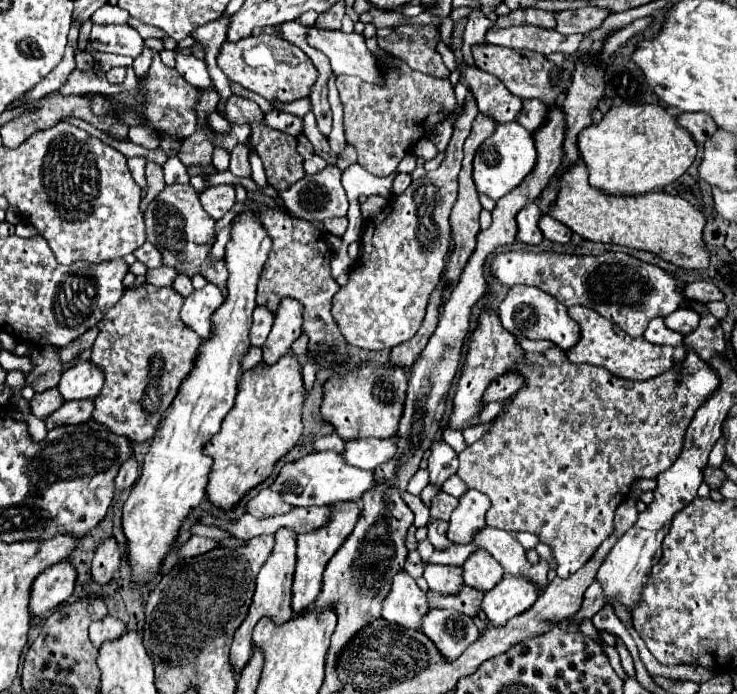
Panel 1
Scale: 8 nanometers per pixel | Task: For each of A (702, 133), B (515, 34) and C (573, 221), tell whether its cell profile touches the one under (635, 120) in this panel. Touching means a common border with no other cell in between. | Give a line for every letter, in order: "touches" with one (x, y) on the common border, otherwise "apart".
A: touches (685, 129)
B: apart
C: touches (612, 194)

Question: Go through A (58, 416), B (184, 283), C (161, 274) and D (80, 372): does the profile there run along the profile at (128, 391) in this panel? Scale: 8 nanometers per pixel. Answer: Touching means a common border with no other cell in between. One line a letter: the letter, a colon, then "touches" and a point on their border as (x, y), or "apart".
A: touches (92, 408)
B: touches (177, 292)
C: touches (157, 285)
D: touches (103, 376)

